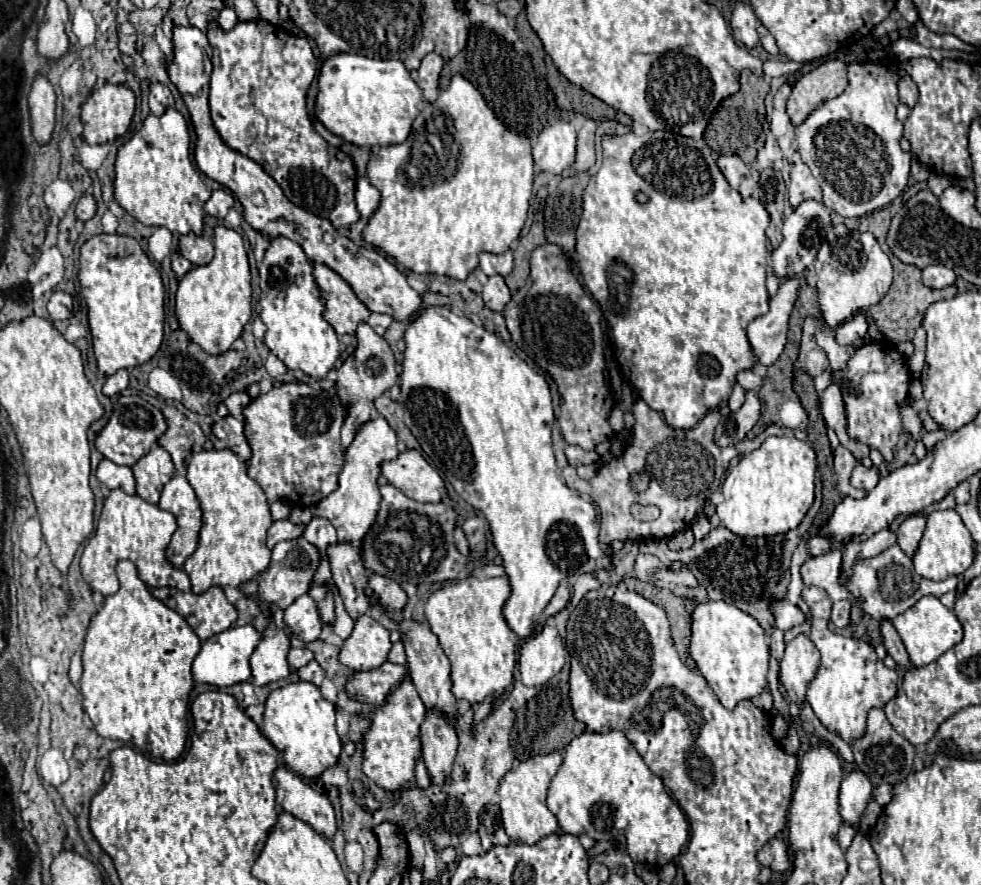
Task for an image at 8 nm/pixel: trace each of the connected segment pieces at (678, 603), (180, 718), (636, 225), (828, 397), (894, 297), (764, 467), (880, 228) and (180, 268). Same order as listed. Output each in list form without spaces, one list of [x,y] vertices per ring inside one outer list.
[[[629,581],[629,587],[643,595],[645,599],[653,601],[655,605],[663,607],[667,613],[667,619],[671,623],[671,631],[673,631],[673,639],[677,645],[677,651],[681,655],[681,659],[693,667],[693,661],[689,661],[689,639],[691,639],[691,615],[687,611],[687,601],[673,595],[669,589],[659,589],[653,583],[643,583],[643,581]]]
[[[131,561],[117,563],[117,577],[121,581],[119,591],[105,597],[103,607],[91,617],[85,633],[81,655],[83,675],[79,681],[83,711],[89,715],[95,731],[101,737],[131,741],[157,759],[175,761],[185,749],[187,703],[193,689],[191,663],[201,649],[201,641],[181,615],[165,607],[149,593]]]
[[[649,131],[645,135],[627,133],[621,137],[603,139],[603,163],[601,169],[589,179],[583,191],[583,217],[577,227],[577,261],[581,267],[581,277],[593,299],[599,303],[603,317],[607,319],[619,353],[625,357],[621,361],[623,373],[639,391],[639,397],[665,415],[665,421],[675,429],[689,429],[699,423],[705,413],[717,409],[731,395],[735,385],[735,375],[757,365],[757,357],[747,341],[745,327],[757,317],[769,311],[769,293],[765,287],[765,267],[767,267],[767,227],[769,213],[754,197],[743,198],[735,191],[715,165],[717,153],[713,153],[703,141],[685,139],[671,131]]]
[[[833,376],[831,377],[831,387],[827,387],[821,395],[821,411],[823,411],[823,417],[827,421],[827,425],[831,425],[841,441],[843,447],[849,447],[849,451],[855,453],[857,459],[861,459],[863,455],[869,455],[867,451],[867,445],[857,441],[857,439],[851,439],[847,432],[847,415],[845,415],[845,406],[842,399],[842,395],[839,387],[835,385]]]
[[[891,255],[891,263],[893,263],[893,283],[891,289],[887,291],[887,295],[881,299],[881,303],[873,305],[869,309],[869,315],[873,317],[877,329],[895,345],[903,343],[903,341],[911,341],[915,335],[915,329],[921,325],[921,319],[925,317],[925,311],[931,303],[941,301],[941,299],[951,299],[955,297],[957,289],[955,287],[945,287],[941,291],[925,287],[921,281],[921,271],[913,265],[905,265],[901,263],[895,255]]]
[[[783,435],[783,437],[769,437],[763,441],[759,449],[755,449],[751,455],[743,457],[735,467],[729,469],[725,483],[723,483],[723,503],[717,505],[717,515],[721,519],[721,525],[725,525],[735,535],[743,537],[763,537],[763,535],[777,535],[795,529],[801,519],[805,517],[807,509],[813,505],[813,481],[815,481],[815,453],[805,443],[799,441],[795,435]]]
[[[885,207],[885,209],[879,209],[871,215],[861,217],[857,231],[869,231],[877,239],[877,243],[885,243],[885,233],[889,229],[889,223],[891,223],[891,213]]]
[[[173,255],[173,271],[175,271],[175,275],[177,275],[177,279],[181,279],[193,265],[185,259],[185,257],[181,257],[181,255]]]

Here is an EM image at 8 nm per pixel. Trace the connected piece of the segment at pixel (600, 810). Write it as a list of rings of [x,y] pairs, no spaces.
[[[585,731],[565,747],[563,765],[559,767],[557,775],[549,785],[547,807],[557,817],[559,827],[565,833],[587,835],[595,841],[613,841],[623,835],[627,853],[633,863],[645,863],[657,869],[671,863],[689,839],[689,823],[685,813],[671,799],[663,781],[653,771],[649,771],[641,755],[631,747],[631,743],[625,739],[625,735],[621,735],[621,731],[611,731],[605,735]]]

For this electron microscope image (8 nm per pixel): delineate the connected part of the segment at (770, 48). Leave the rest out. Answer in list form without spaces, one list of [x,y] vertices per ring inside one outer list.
[[[759,25],[757,31],[759,31],[759,35],[761,35],[761,45],[763,45],[763,49],[765,49],[769,55],[773,55],[773,57],[779,55],[779,47],[777,47],[777,43],[775,43],[775,37],[769,33],[769,29],[763,27],[763,25]]]

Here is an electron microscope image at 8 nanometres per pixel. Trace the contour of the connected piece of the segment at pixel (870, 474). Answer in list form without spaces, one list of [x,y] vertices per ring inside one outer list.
[[[861,463],[853,469],[853,475],[851,475],[851,485],[857,489],[865,489],[865,492],[869,492],[869,489],[873,489],[877,485],[881,477],[881,469],[879,467],[863,467]]]

